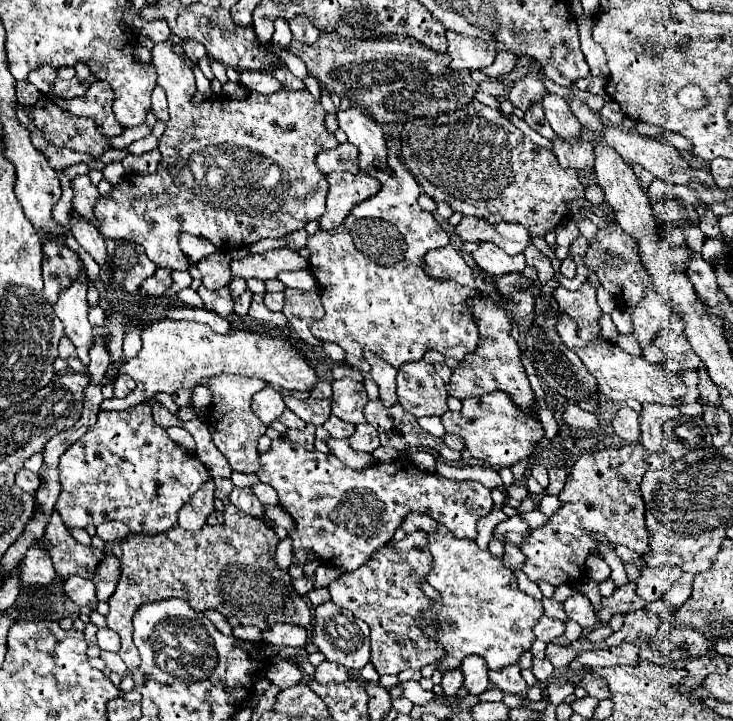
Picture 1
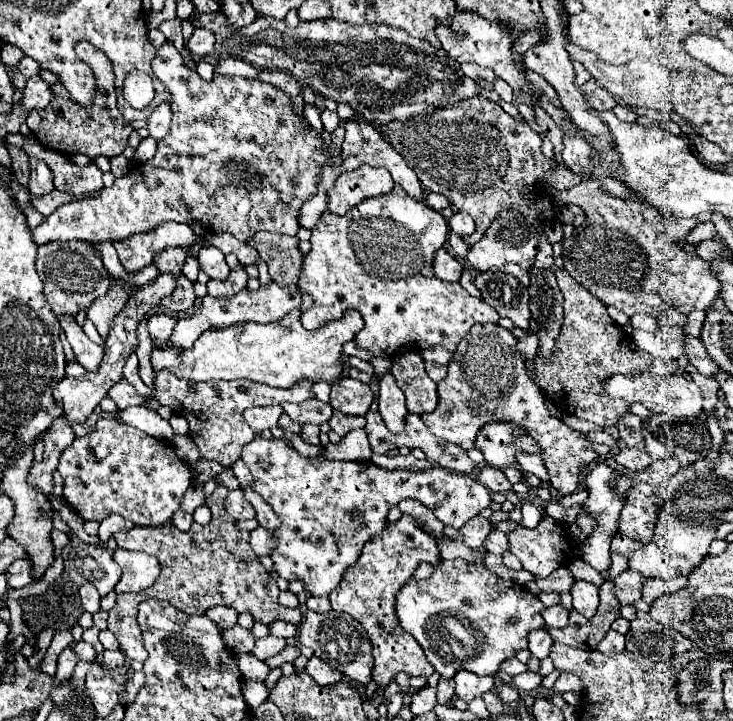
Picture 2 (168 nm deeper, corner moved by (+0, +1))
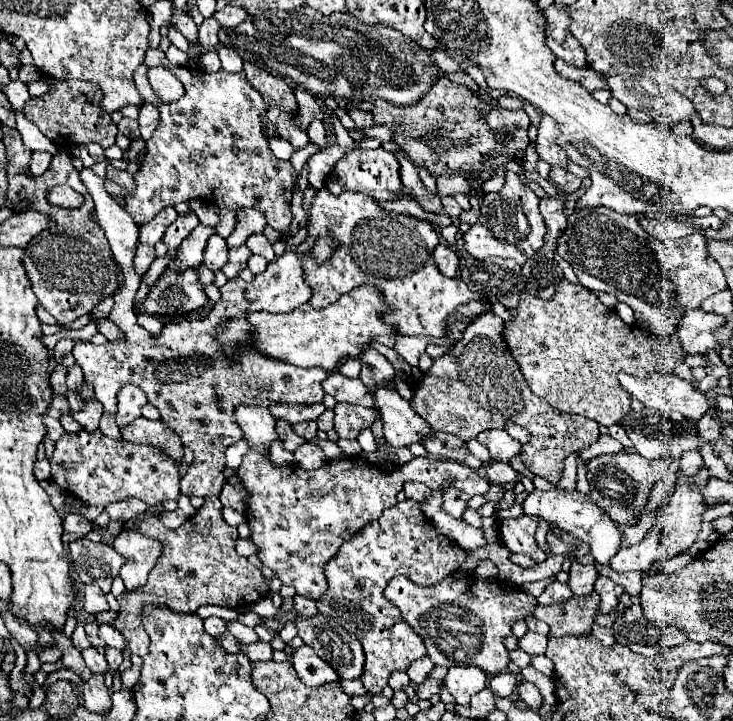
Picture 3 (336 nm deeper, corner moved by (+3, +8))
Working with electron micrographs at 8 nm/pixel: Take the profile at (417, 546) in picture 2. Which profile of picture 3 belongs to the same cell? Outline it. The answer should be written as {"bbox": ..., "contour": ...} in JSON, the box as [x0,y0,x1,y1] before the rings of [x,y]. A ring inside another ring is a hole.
{"bbox":[316,500,466,694],"contour":[[[404,500],[384,510],[376,522],[366,524],[360,534],[354,534],[348,542],[344,542],[336,558],[326,564],[328,590],[318,598],[316,606],[320,614],[336,618],[362,642],[366,664],[360,680],[368,694],[382,694],[390,672],[408,670],[414,660],[426,656],[422,638],[400,618],[400,612],[384,600],[382,592],[388,582],[398,574],[406,574],[416,584],[430,586],[454,574],[464,562],[466,550],[442,536],[432,522],[424,518],[416,502]]]}

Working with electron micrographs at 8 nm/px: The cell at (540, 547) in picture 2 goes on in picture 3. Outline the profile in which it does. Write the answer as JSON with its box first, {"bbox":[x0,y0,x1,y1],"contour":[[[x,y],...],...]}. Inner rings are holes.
{"bbox":[500,516,546,562],"contour":[[[520,516],[514,520],[500,522],[500,540],[516,554],[528,554],[534,562],[544,562],[546,554],[538,548],[534,540],[534,532],[538,528],[538,520],[534,516]]]}

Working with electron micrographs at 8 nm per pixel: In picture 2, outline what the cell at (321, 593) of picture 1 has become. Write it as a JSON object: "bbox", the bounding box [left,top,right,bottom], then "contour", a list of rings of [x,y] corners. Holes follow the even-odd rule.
{"bbox":[305,597,331,613],"contour":[[[309,597],[305,605],[307,605],[307,609],[311,609],[315,613],[327,613],[327,611],[331,611],[331,603],[329,603],[327,597]]]}

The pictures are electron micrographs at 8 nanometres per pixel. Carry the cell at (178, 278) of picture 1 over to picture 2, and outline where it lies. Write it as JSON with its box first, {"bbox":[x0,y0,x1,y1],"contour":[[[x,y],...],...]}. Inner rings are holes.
{"bbox":[161,275,197,313],"contour":[[[181,275],[179,285],[175,287],[175,293],[171,293],[171,297],[165,297],[161,305],[167,313],[181,313],[191,309],[195,305],[195,299],[197,297],[193,293],[193,283],[185,275]]]}

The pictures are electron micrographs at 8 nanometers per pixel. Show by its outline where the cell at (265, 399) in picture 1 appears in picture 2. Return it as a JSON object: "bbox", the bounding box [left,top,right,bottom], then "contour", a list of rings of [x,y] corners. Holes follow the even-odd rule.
{"bbox":[243,405,283,433],"contour":[[[269,405],[269,407],[251,407],[243,411],[243,419],[247,421],[247,425],[255,431],[261,433],[265,429],[273,429],[277,427],[277,419],[283,413],[283,409],[279,405]]]}

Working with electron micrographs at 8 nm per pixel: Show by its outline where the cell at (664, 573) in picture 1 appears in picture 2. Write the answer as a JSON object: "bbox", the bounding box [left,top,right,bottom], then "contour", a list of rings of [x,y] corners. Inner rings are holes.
{"bbox":[613,569,645,605],"contour":[[[627,569],[621,575],[617,575],[613,583],[615,583],[615,597],[621,605],[631,605],[633,601],[641,599],[641,585],[645,583],[645,579],[639,577],[639,573]]]}

